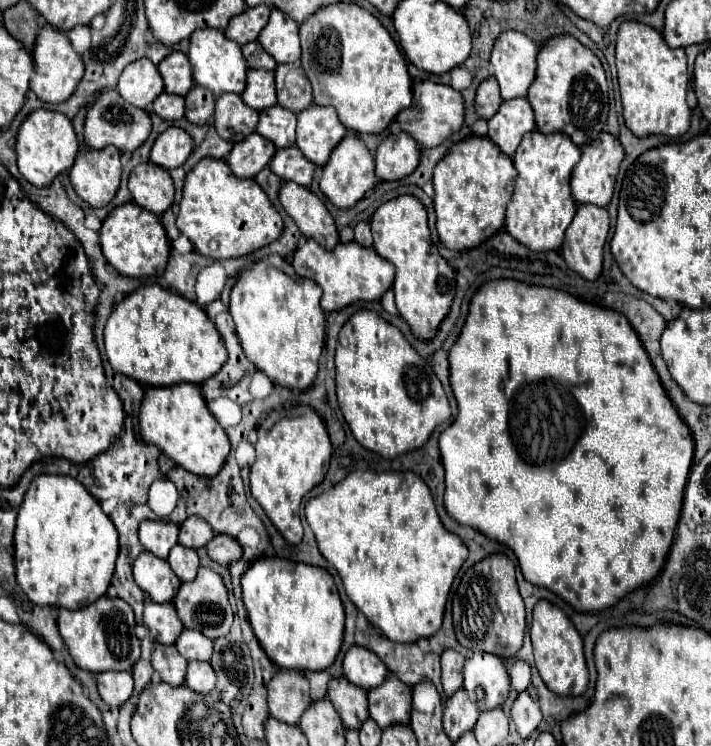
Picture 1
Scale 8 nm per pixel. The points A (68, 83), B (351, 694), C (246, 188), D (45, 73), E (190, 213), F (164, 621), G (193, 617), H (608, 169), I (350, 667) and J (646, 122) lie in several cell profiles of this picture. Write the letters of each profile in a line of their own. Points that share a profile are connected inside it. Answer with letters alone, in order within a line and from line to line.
A D
B
C E
F
G
H
I
J

